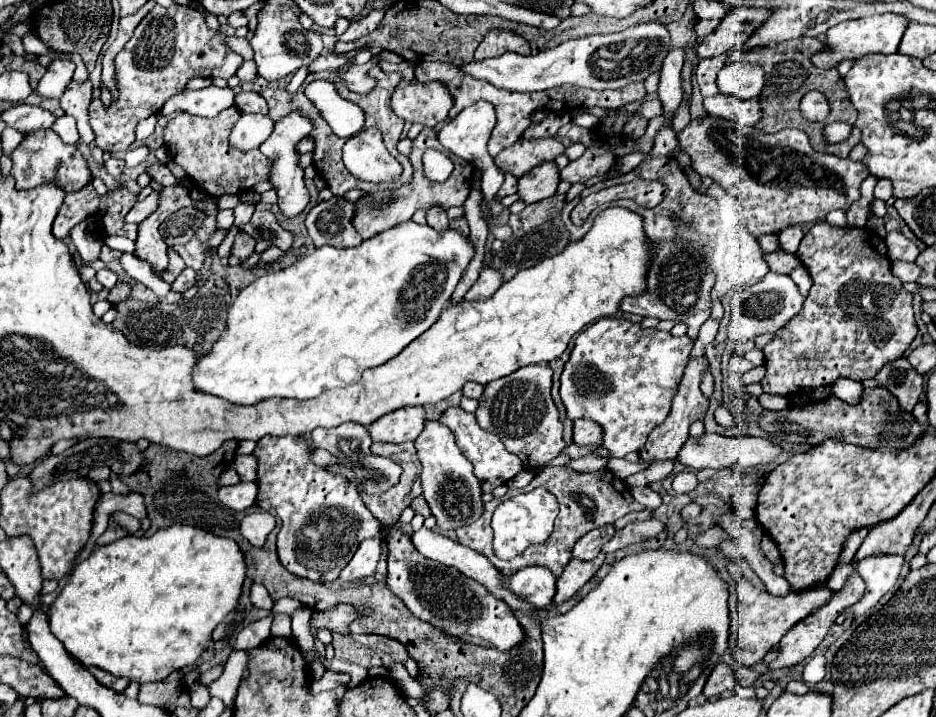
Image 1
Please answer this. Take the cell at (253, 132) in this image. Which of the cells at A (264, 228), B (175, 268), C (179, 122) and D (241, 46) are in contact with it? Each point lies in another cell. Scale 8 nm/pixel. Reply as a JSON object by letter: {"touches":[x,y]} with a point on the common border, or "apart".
{"A":"apart","B":"apart","C":{"touches":[229,143]},"D":"apart"}

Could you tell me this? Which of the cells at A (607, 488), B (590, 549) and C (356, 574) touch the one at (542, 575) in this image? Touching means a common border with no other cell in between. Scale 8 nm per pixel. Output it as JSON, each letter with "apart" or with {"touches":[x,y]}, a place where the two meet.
{"A":{"touches":[545,568]},"B":"apart","C":"apart"}

